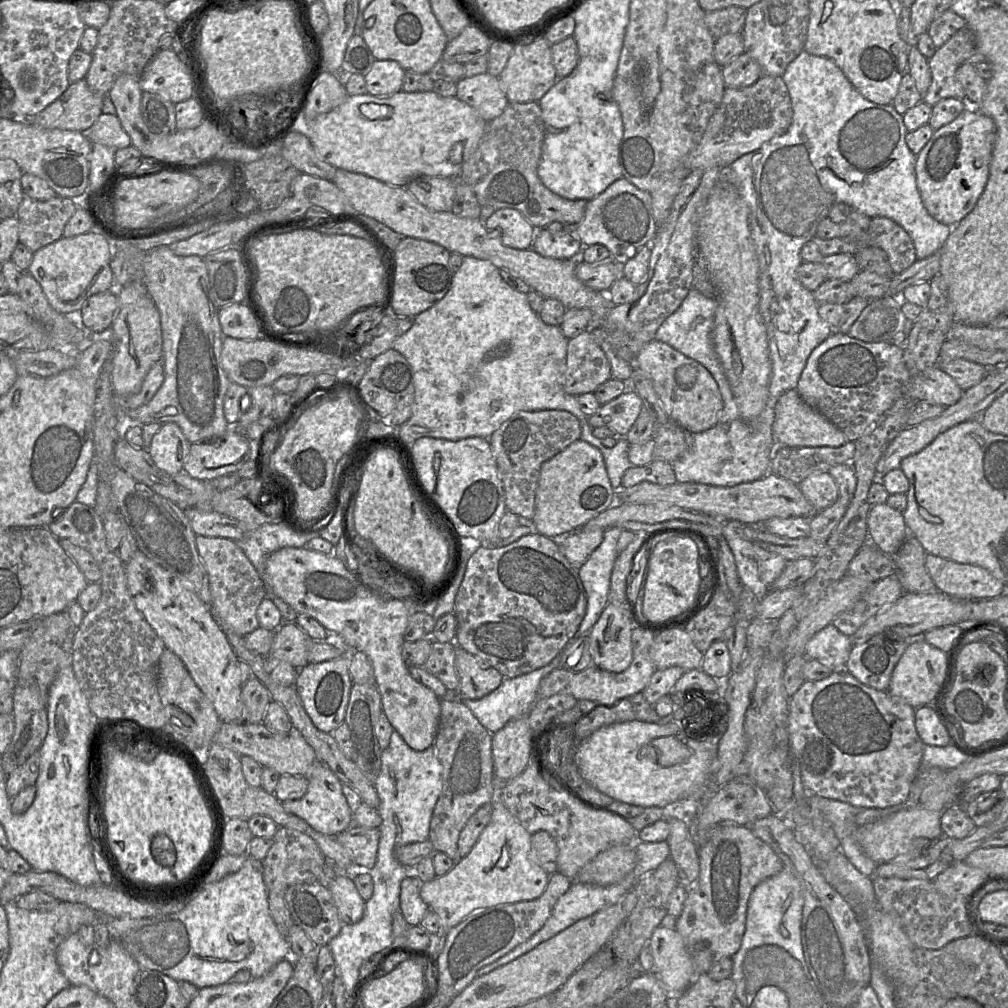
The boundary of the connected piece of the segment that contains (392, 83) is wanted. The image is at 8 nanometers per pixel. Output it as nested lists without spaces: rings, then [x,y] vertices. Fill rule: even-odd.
[[[375,60],[364,76],[367,93],[377,97],[388,97],[402,91],[405,70],[394,60]]]

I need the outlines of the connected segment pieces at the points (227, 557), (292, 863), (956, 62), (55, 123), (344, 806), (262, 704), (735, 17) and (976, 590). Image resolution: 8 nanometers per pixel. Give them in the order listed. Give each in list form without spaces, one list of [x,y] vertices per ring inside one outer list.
[[[196,536],[196,546],[201,560],[208,573],[211,593],[210,611],[215,621],[220,624],[227,624],[238,635],[245,636],[259,627],[256,611],[266,597],[265,584],[261,576],[247,558],[243,550],[233,540],[221,537]]]
[[[279,827],[273,836],[273,845],[270,847],[263,863],[264,883],[271,893],[284,893],[285,890],[294,884],[304,882],[328,883],[331,878],[340,873],[333,864],[325,857],[317,843],[308,835],[287,827]]]
[[[964,27],[952,35],[928,59],[931,85],[922,101],[933,107],[947,98],[965,100],[965,90],[956,78],[956,71],[976,52],[974,34],[969,27]]]
[[[84,78],[70,83],[58,99],[28,120],[42,128],[87,133],[102,114],[104,96],[94,93]]]
[[[317,759],[317,761],[315,762],[315,765],[312,766],[312,769],[311,769],[311,772],[309,773],[309,775],[295,775],[295,776],[305,776],[308,779],[308,789],[307,789],[305,795],[300,799],[285,800],[285,801],[281,802],[282,807],[284,808],[284,810],[286,812],[294,814],[294,815],[302,818],[316,831],[323,833],[325,835],[331,836],[331,837],[335,837],[338,833],[344,831],[345,829],[347,829],[349,826],[351,826],[353,824],[353,813],[350,810],[350,807],[346,800],[346,797],[343,794],[342,782],[339,780],[339,778],[331,771],[331,769],[324,762],[321,762]]]
[[[252,677],[242,686],[241,701],[244,706],[244,722],[255,724],[262,722],[272,698],[265,685]]]
[[[730,6],[721,10],[705,12],[705,24],[715,40],[726,35],[742,33],[747,9]]]
[[[929,553],[925,555],[925,566],[937,589],[950,597],[984,600],[1006,592],[1004,584],[980,566],[958,563]]]

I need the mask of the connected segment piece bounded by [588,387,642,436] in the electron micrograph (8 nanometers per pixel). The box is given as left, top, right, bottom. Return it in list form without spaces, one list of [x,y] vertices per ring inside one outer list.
[[[632,389],[627,390],[615,399],[600,406],[588,417],[592,428],[607,427],[616,434],[626,436],[642,410],[642,400]]]

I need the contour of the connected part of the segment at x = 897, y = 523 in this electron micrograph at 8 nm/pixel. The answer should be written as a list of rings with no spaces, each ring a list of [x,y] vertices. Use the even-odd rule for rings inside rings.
[[[887,503],[874,504],[870,507],[867,528],[872,544],[890,556],[894,556],[905,538],[911,535],[905,524],[903,513]]]

